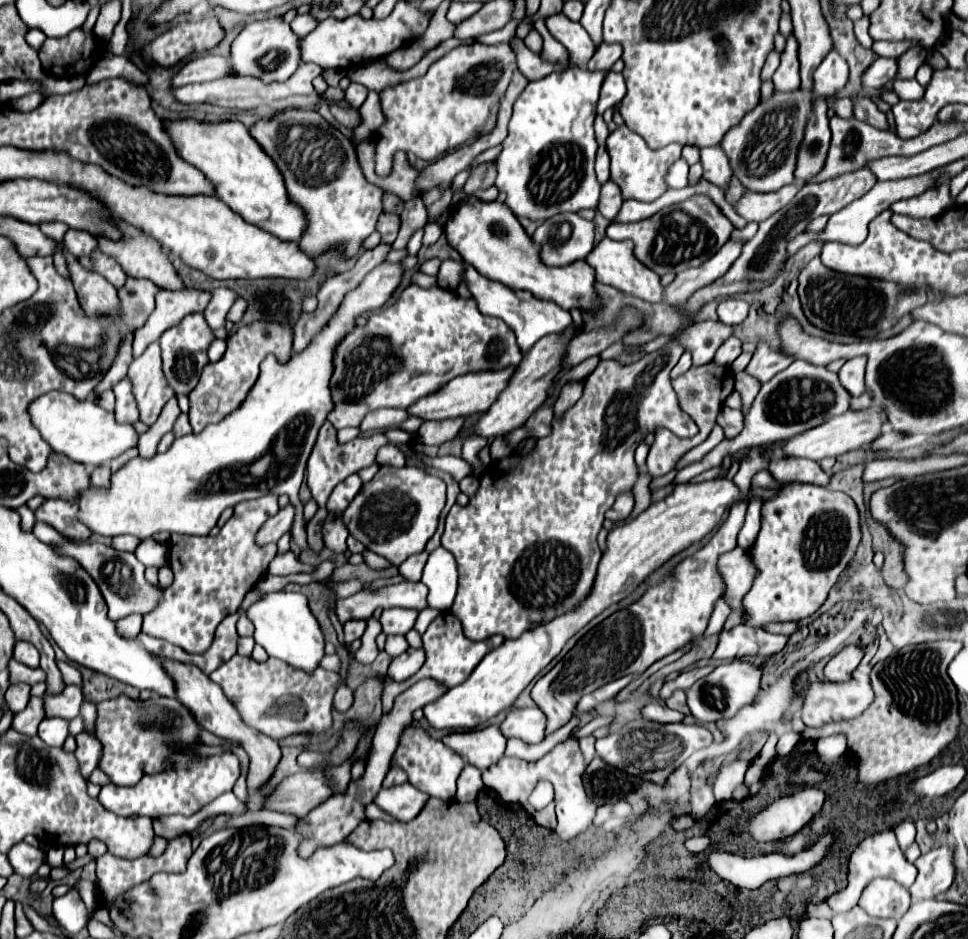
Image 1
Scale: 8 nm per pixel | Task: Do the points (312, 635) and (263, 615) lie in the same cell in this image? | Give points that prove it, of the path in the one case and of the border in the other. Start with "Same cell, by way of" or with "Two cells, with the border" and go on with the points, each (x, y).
Same cell, by way of (287, 625)

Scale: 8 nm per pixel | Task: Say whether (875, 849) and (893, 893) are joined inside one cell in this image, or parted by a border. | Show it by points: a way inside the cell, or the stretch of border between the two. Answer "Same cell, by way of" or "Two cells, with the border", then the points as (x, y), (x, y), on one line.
Two cells, with the border (858, 905), (862, 890), (877, 877), (892, 878), (892, 880), (896, 880), (904, 888), (909, 889)

